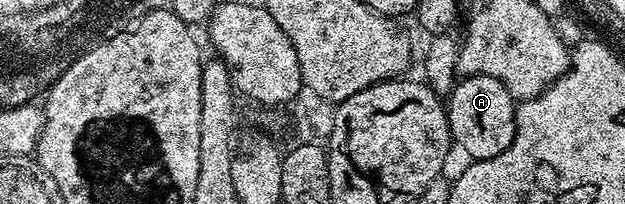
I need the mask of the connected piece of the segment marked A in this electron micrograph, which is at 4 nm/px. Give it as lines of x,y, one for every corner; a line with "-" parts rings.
467,75
447,96
449,134
470,156
470,160
490,159
511,145
517,136
517,107
511,93
495,77

